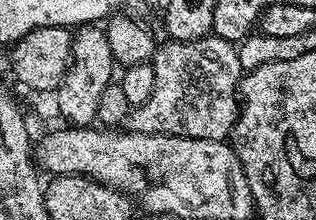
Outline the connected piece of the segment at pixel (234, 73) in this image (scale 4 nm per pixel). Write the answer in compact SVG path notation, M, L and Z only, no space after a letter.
M215 35L191 42L165 42L151 61L155 70L155 90L147 102L130 111L130 132L190 136L192 140L225 140L237 124L239 81L243 69L234 41Z

